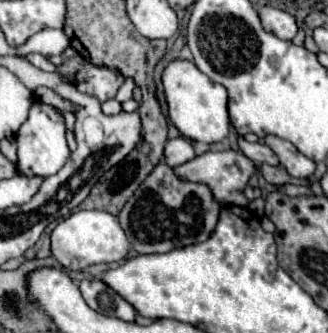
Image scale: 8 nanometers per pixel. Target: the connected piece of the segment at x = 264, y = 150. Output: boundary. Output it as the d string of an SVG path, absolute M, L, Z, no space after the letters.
M238 137L238 145L240 145L242 153L244 153L246 157L250 157L254 163L258 163L258 165L262 165L262 163L278 165L278 157L276 157L276 153L274 153L268 145L250 143L250 141L246 141L244 137Z

